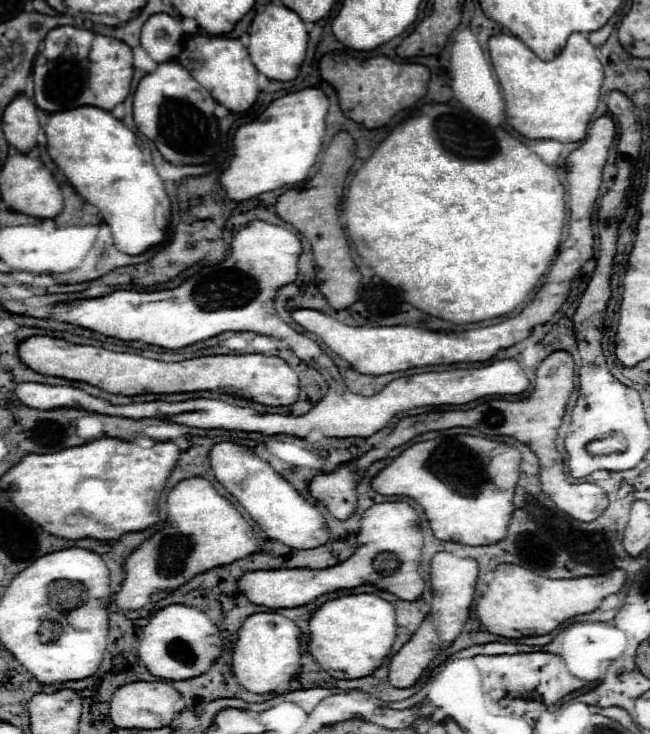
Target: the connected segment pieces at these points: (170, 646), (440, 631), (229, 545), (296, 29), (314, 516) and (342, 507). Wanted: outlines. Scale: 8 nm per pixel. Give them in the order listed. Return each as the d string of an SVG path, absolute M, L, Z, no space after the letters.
M170 604L160 608L144 626L138 642L136 654L144 666L162 680L188 680L210 668L210 664L222 652L222 634L210 622L210 618L196 608Z
M438 552L430 564L430 584L432 584L432 608L428 616L422 620L420 628L412 634L412 638L392 656L388 666L388 682L394 688L412 686L424 668L432 662L432 658L446 646L450 646L460 634L464 622L468 620L468 610L474 598L474 586L478 576L478 564L470 558L456 558L450 552Z
M186 478L178 482L166 498L168 520L162 530L142 542L124 562L124 582L116 596L116 606L132 620L146 618L154 604L186 584L192 576L216 566L230 564L254 552L260 552L262 538L246 518L222 498L204 478Z
M266 4L266 8L262 12L258 12L250 24L250 46L248 46L248 54L254 62L254 66L270 80L294 80L300 72L300 66L304 62L304 54L306 54L306 46L308 46L308 32L304 28L304 22L300 20L300 16L286 8L286 6L278 6L278 4Z
M218 442L210 450L210 466L216 480L240 502L240 506L268 538L296 550L326 544L328 530L320 510L310 504L298 490L294 490L292 484L286 482L278 472L274 472L272 466L260 460L252 450L234 442Z
M346 462L338 466L334 472L318 472L308 490L314 500L322 500L328 512L338 520L348 520L356 508L356 484L358 484L358 466L354 462Z

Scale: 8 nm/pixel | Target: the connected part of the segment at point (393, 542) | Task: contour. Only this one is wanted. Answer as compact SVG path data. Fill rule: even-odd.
M382 502L370 506L360 520L360 530L356 542L364 542L356 552L330 568L310 570L310 568L278 568L278 570L254 570L246 572L238 580L240 592L258 606L270 610L278 608L296 608L312 602L314 598L342 590L354 588L360 584L372 584L380 590L392 592L400 600L418 600L420 598L420 574L416 572L420 564L422 550L422 532L418 528L418 514L406 502Z

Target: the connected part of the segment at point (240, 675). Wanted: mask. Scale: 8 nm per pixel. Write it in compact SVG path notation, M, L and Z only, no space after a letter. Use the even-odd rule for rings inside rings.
M260 612L244 620L238 630L238 640L232 652L232 670L236 680L250 692L268 694L276 692L282 684L290 682L300 670L300 630L298 626L278 612Z

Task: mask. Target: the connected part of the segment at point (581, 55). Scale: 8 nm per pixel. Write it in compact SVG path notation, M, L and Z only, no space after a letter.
M496 34L488 40L490 58L496 70L496 76L500 80L500 86L504 90L506 100L506 116L508 124L520 132L524 138L552 138L558 142L580 142L586 136L588 124L592 120L592 114L596 112L598 98L600 98L600 86L604 80L602 64L596 56L596 48L588 42L586 34L572 34L568 38L568 44L554 60L540 60L522 40L518 40L512 34Z

